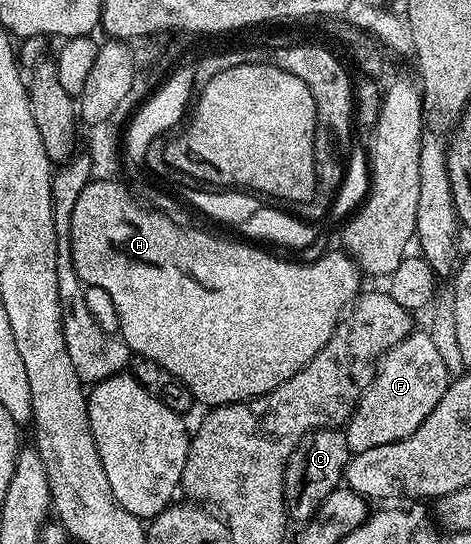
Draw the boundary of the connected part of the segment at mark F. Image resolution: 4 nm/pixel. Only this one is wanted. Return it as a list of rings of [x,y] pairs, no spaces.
[[[412,330],[410,335],[384,353],[376,366],[371,384],[360,395],[355,412],[345,424],[349,449],[353,453],[364,451],[412,435],[421,421],[433,413],[448,382],[445,361],[441,361],[441,356],[437,354],[430,334],[426,330]]]

